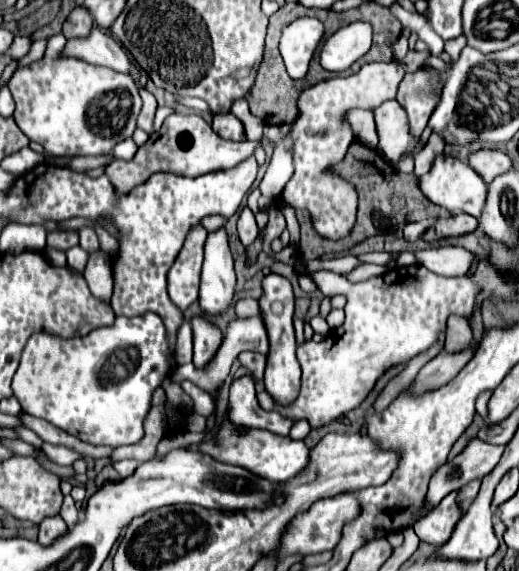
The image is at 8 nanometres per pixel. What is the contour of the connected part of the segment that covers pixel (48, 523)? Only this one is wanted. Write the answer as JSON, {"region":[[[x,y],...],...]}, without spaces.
{"region":[[[48,516],[48,520],[42,520],[38,526],[38,542],[48,546],[66,530],[68,530],[68,526],[64,524],[64,520],[60,516]]]}

